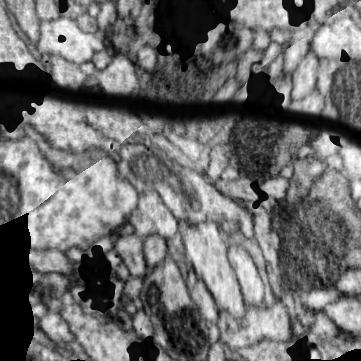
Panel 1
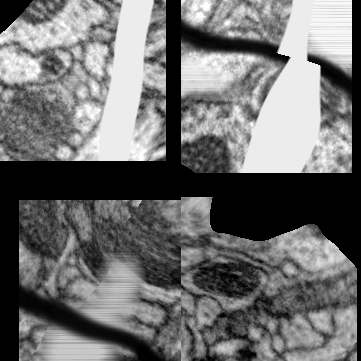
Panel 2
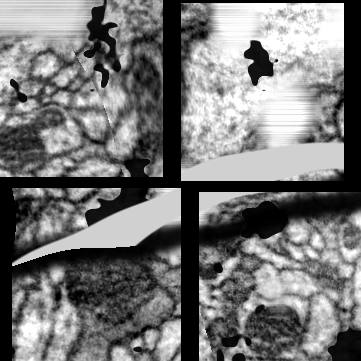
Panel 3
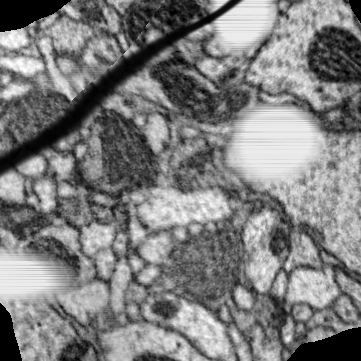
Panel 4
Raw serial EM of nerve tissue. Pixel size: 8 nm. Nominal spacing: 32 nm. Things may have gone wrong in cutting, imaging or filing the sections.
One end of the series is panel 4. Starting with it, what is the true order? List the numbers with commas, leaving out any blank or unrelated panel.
4, 1, 3, 2

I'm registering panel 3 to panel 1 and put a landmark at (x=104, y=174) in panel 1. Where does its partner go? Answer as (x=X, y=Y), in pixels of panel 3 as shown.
(x=140, y=33)

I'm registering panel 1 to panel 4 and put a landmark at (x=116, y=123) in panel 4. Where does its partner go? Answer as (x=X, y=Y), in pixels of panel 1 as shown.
(x=255, y=174)

